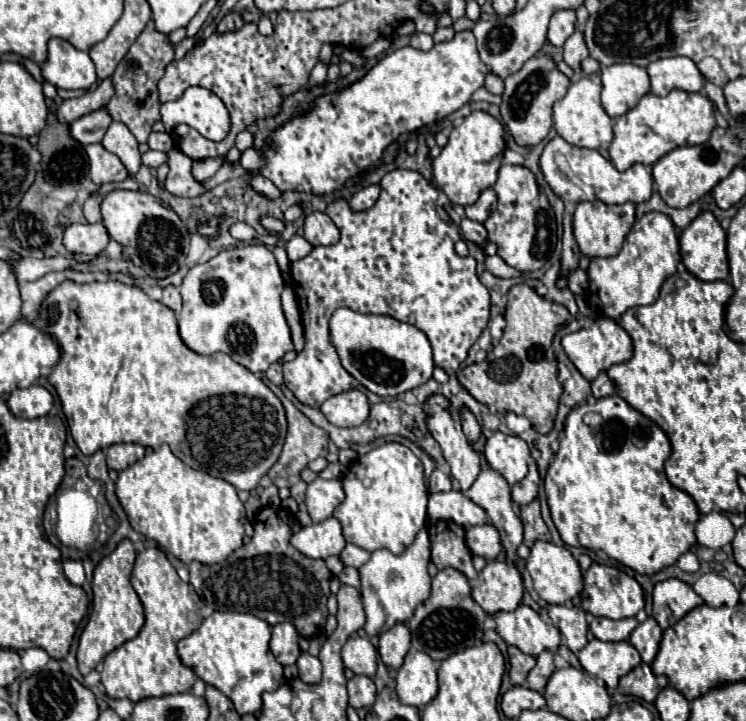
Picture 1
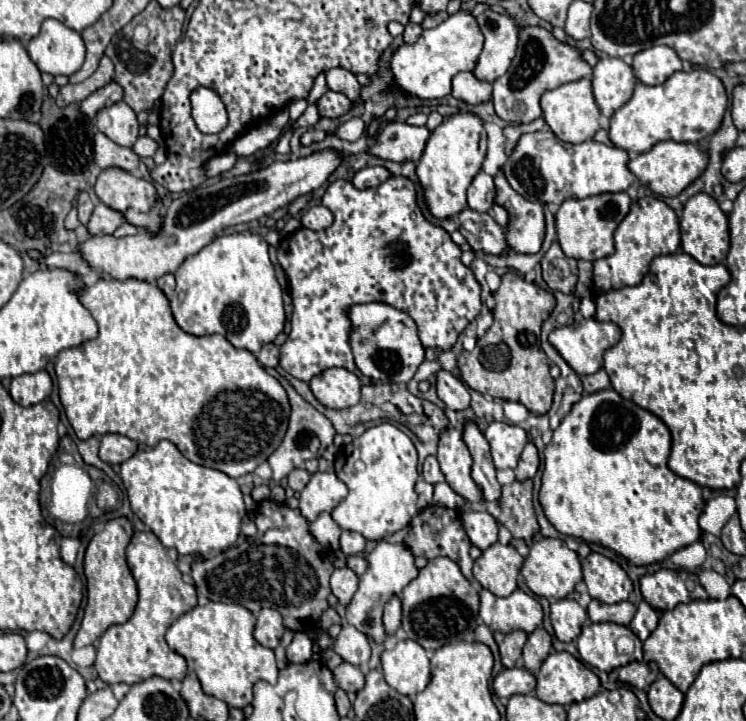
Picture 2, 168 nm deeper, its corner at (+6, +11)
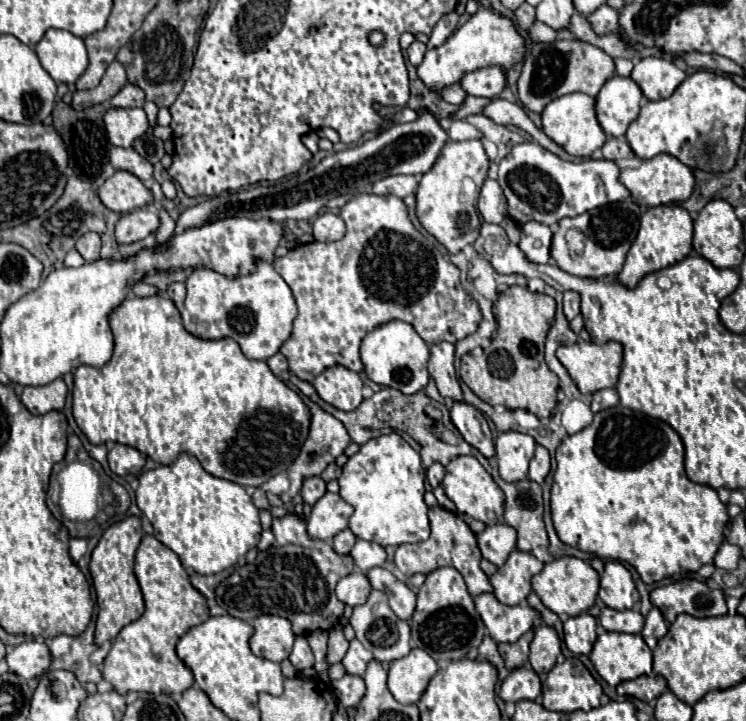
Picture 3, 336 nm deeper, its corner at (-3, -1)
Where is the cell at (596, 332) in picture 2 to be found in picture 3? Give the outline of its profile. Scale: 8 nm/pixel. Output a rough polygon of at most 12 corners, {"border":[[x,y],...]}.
{"border":[[578,340],[556,350],[582,394],[614,388],[622,344]]}

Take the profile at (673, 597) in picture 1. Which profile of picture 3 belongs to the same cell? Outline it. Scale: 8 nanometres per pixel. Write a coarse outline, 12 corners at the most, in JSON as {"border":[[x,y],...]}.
{"border":[[686,578],[650,592],[666,622],[722,616],[724,592]]}

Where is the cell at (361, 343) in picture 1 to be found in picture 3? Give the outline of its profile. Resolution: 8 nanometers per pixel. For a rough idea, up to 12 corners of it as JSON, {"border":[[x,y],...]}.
{"border":[[408,322],[364,336],[372,382],[416,394],[430,380],[430,348]]}

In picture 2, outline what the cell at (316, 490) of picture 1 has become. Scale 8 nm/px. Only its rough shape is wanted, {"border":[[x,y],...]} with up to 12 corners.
{"border":[[315,472],[299,496],[313,522],[331,512],[347,486],[333,472]]}

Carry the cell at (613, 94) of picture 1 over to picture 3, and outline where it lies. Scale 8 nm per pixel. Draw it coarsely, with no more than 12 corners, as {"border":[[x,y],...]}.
{"border":[[612,76],[596,96],[606,134],[622,138],[640,110],[642,90]]}

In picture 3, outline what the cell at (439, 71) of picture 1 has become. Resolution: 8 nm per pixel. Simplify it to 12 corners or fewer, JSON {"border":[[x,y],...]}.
{"border":[[480,6],[418,78],[432,92],[524,56],[514,22]]}

